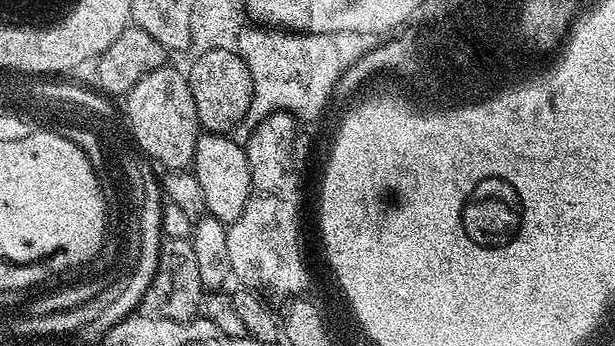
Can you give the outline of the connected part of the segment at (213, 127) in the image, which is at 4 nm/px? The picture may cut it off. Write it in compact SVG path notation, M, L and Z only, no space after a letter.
M235 51L203 52L192 59L187 69L191 96L195 96L198 127L206 134L224 134L236 131L237 125L251 108L251 72Z

